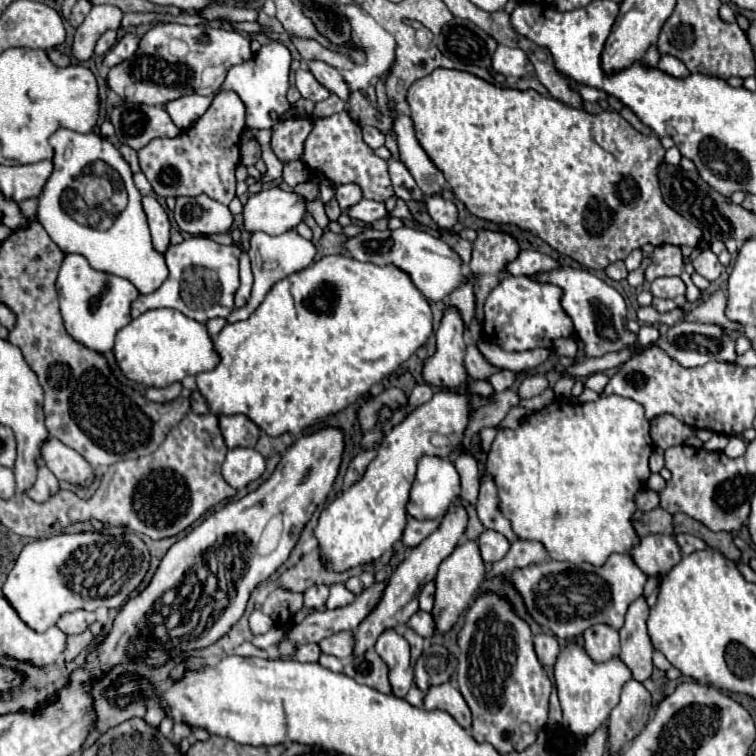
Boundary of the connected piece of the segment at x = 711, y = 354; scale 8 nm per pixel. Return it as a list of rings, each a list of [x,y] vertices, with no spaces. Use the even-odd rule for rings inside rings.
[[[680,320],[664,336],[658,338],[662,346],[674,360],[682,366],[702,366],[706,362],[734,362],[734,340],[722,336],[716,324],[696,324]]]

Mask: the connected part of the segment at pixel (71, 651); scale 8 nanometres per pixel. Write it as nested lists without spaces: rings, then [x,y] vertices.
[[[88,630],[82,632],[82,634],[78,634],[78,636],[68,636],[68,640],[66,640],[66,650],[64,650],[66,660],[74,660],[92,640],[94,640],[94,634],[90,634]]]

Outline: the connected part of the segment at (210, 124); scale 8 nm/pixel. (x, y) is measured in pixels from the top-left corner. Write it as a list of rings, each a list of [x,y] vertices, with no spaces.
[[[220,90],[206,114],[188,130],[182,130],[180,136],[154,138],[140,148],[140,170],[146,174],[154,192],[162,198],[206,194],[212,200],[230,204],[236,196],[234,170],[240,162],[240,136],[244,130],[244,104],[240,96],[232,90]]]

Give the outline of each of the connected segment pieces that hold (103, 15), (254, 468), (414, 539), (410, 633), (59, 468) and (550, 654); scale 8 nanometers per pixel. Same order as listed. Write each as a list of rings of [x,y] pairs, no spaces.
[[[92,6],[90,14],[82,22],[82,26],[74,34],[74,44],[72,44],[72,56],[80,62],[92,60],[94,58],[94,46],[98,38],[114,28],[118,30],[122,22],[122,10],[116,6]]]
[[[234,448],[228,450],[228,456],[222,464],[222,476],[232,488],[240,490],[258,480],[264,474],[264,468],[264,458],[254,448]]]
[[[408,518],[406,522],[406,528],[404,528],[404,544],[406,546],[418,546],[426,536],[430,536],[436,528],[440,526],[440,520],[414,520],[414,518]]]
[[[410,628],[404,632],[404,636],[406,636],[406,640],[410,642],[410,650],[412,650],[412,666],[414,666],[416,660],[418,660],[418,656],[422,654],[422,642],[424,642],[424,640],[422,640],[422,636],[418,636],[418,634],[416,634],[414,630],[410,630]]]
[[[48,438],[40,448],[40,456],[58,480],[80,486],[88,486],[94,480],[92,466],[76,450],[68,448],[58,438]]]
[[[536,634],[534,636],[534,648],[536,648],[536,656],[542,664],[546,666],[554,666],[558,654],[560,654],[560,644],[556,640],[556,636],[552,634]]]

